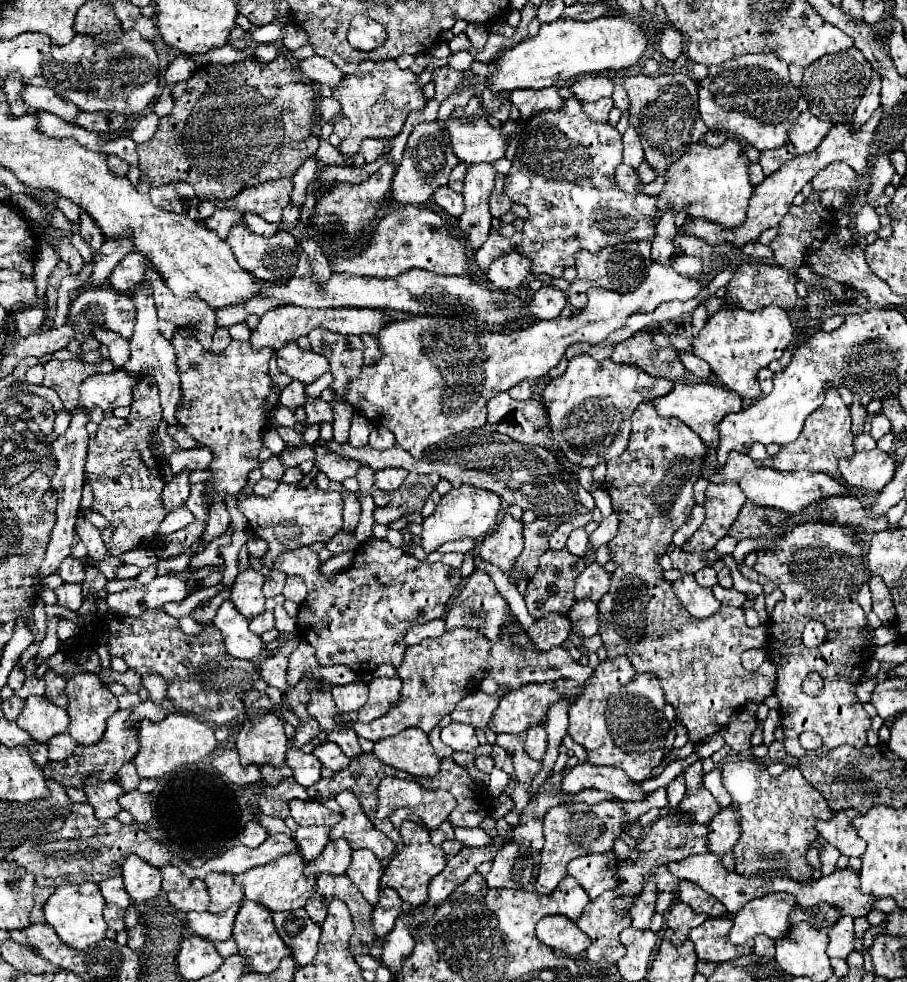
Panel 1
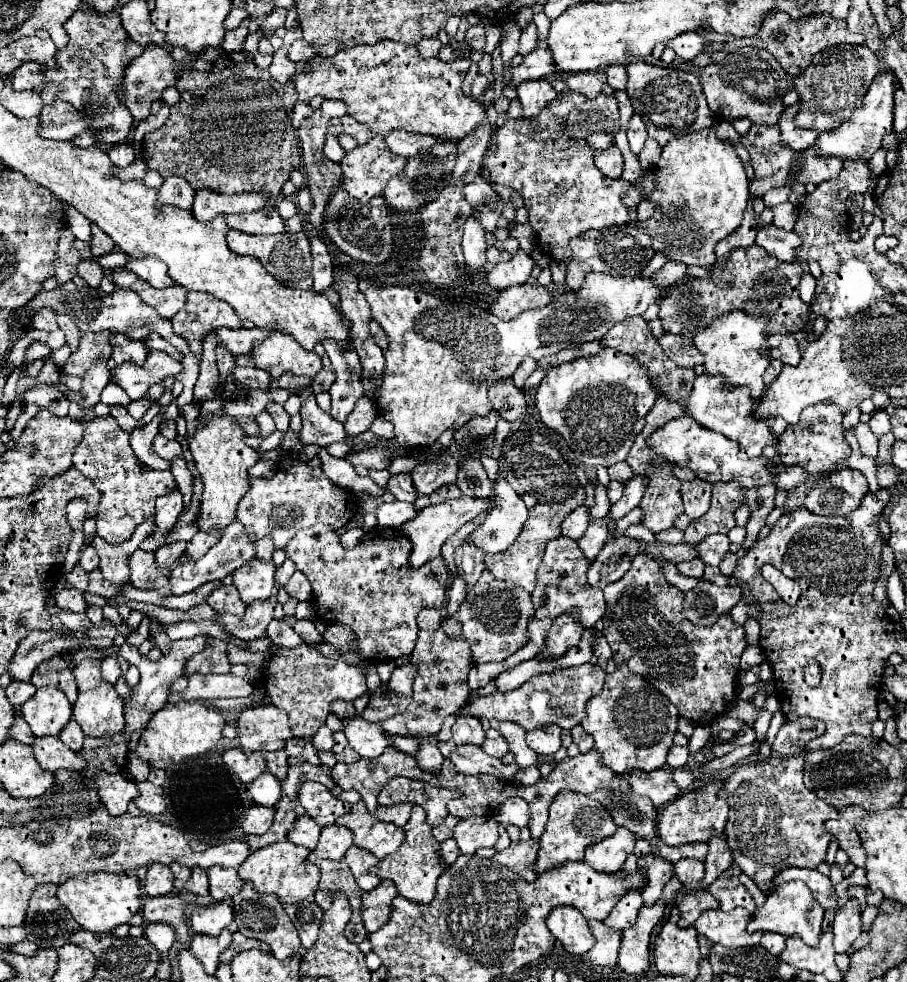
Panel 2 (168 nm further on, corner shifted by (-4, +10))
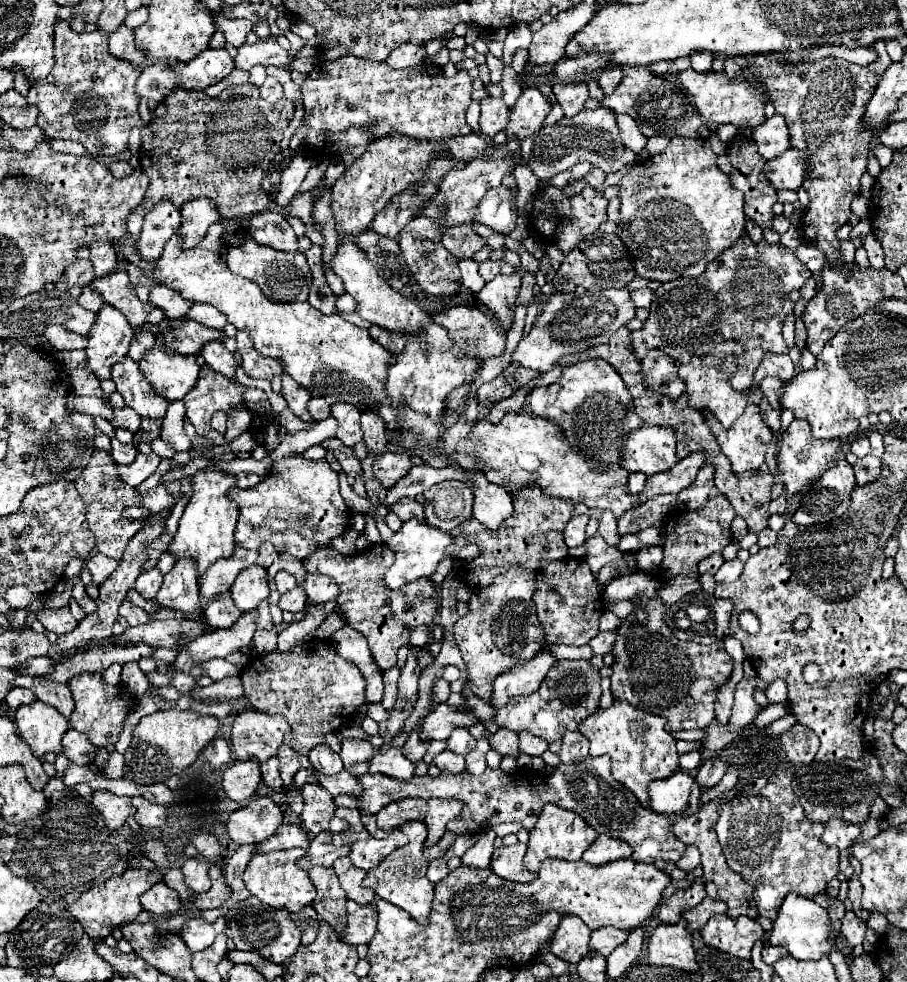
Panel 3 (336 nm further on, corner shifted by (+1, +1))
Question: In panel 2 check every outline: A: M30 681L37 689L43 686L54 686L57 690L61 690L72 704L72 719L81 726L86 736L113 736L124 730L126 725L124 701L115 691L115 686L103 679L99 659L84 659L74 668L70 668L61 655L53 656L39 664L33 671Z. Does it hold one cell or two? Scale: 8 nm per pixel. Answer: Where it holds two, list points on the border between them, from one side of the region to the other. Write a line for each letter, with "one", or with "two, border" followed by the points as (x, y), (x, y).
A: two, border (72, 668), (71, 672), (77, 689), (76, 700), (72, 704)

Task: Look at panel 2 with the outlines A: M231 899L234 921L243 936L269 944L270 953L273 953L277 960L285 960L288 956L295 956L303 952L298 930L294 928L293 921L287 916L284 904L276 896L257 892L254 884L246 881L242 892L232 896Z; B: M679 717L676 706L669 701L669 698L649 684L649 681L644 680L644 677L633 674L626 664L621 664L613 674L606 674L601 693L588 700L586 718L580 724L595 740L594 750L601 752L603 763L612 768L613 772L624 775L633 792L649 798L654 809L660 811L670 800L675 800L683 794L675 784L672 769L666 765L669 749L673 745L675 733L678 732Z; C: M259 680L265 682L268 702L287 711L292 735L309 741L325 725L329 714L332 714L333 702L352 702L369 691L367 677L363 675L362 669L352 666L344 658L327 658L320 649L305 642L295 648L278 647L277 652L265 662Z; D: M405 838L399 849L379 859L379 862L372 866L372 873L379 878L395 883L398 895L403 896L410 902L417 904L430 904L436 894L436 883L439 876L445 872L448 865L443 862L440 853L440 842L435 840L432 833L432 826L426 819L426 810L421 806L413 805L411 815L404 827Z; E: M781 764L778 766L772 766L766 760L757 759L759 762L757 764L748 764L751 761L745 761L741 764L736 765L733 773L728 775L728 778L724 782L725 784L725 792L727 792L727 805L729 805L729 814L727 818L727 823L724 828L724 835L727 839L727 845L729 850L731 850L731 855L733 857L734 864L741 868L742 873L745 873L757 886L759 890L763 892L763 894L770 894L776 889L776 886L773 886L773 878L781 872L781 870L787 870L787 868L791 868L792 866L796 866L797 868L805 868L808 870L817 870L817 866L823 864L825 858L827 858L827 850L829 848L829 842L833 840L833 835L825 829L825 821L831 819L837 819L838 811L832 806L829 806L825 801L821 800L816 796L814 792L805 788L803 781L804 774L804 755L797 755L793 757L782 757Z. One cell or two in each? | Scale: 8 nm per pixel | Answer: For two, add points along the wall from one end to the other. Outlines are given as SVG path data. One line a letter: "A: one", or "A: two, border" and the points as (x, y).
A: one
B: two, border (666, 768), (660, 767), (648, 772), (634, 769), (623, 774)
C: one
D: one
E: one

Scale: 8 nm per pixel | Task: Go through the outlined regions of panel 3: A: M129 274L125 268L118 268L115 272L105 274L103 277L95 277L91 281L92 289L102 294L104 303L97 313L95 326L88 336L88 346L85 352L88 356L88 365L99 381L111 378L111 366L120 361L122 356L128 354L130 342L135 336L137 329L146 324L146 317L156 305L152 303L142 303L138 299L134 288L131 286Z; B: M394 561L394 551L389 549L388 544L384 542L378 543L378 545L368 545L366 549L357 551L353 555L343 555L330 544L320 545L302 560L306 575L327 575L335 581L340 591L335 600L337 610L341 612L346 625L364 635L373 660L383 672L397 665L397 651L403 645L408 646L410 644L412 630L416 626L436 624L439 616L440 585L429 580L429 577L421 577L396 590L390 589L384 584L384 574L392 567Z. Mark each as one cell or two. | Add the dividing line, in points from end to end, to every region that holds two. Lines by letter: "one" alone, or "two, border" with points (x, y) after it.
A: two, border (105, 302), (117, 308), (135, 331)
B: one

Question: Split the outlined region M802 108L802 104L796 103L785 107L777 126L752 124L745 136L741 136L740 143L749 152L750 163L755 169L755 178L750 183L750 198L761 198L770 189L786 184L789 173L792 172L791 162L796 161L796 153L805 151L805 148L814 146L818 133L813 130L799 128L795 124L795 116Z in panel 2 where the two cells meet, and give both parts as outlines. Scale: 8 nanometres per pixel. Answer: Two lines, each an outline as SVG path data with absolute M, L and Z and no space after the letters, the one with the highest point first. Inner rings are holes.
M800 103L785 107L777 123L777 127L781 131L781 143L788 145L795 153L801 153L801 151L805 151L805 148L814 146L818 138L817 132L796 126L795 116L801 108L802 104Z
M752 124L740 143L749 152L755 178L750 183L750 198L761 198L770 189L786 184L796 153L781 143L777 126Z

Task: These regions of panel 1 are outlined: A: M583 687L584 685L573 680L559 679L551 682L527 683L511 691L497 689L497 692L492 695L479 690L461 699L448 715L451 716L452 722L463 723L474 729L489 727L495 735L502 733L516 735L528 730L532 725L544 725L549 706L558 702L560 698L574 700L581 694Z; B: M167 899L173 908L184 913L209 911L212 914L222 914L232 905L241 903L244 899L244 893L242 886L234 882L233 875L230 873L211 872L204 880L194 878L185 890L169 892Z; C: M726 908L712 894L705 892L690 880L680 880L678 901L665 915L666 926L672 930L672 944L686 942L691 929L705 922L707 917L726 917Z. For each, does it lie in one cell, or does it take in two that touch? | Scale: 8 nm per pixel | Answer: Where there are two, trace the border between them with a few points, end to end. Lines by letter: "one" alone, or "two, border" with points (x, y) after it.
A: two, border (508, 691), (499, 699), (496, 708), (488, 719), (488, 726)
B: two, border (204, 880), (209, 894), (208, 910)
C: two, border (678, 901), (680, 900), (694, 911), (705, 913), (708, 916)

